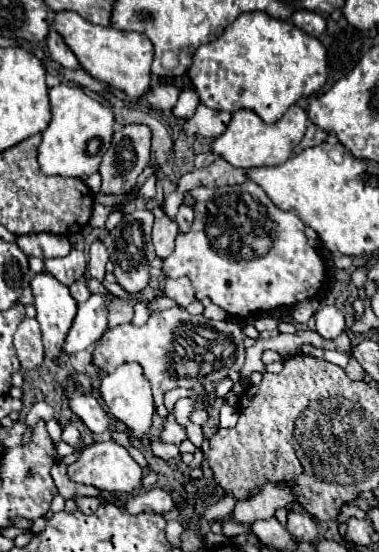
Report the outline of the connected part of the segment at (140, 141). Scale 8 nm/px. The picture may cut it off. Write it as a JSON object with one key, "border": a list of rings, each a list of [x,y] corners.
{"border":[[[129,123],[123,129],[115,131],[111,147],[103,155],[103,161],[99,167],[99,173],[103,179],[101,191],[103,193],[115,193],[115,195],[131,191],[137,183],[137,177],[141,175],[141,171],[147,167],[149,161],[151,161],[151,129],[147,125]]]}

